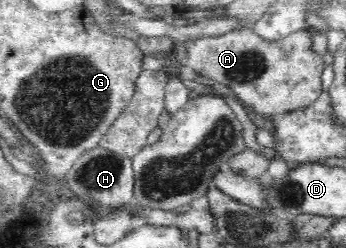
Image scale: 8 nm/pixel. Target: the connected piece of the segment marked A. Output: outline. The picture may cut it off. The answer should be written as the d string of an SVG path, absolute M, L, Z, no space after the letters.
M252 27L225 35L197 37L181 42L171 52L174 63L191 67L199 76L227 85L253 113L268 118L303 109L319 99L324 73L323 58L313 51L311 31L293 32L278 41L263 39Z

